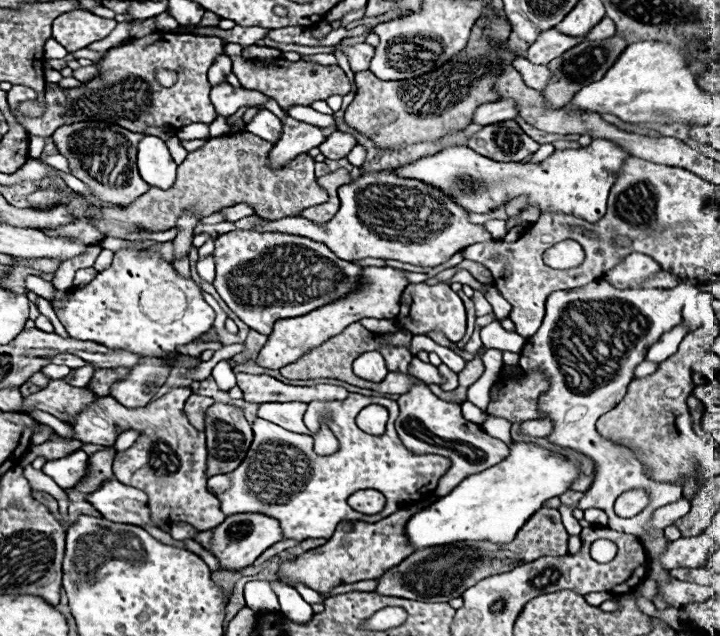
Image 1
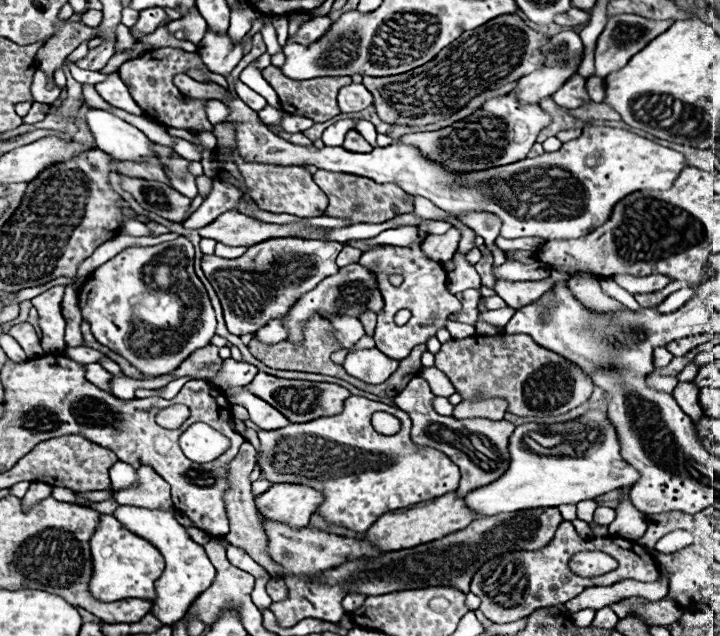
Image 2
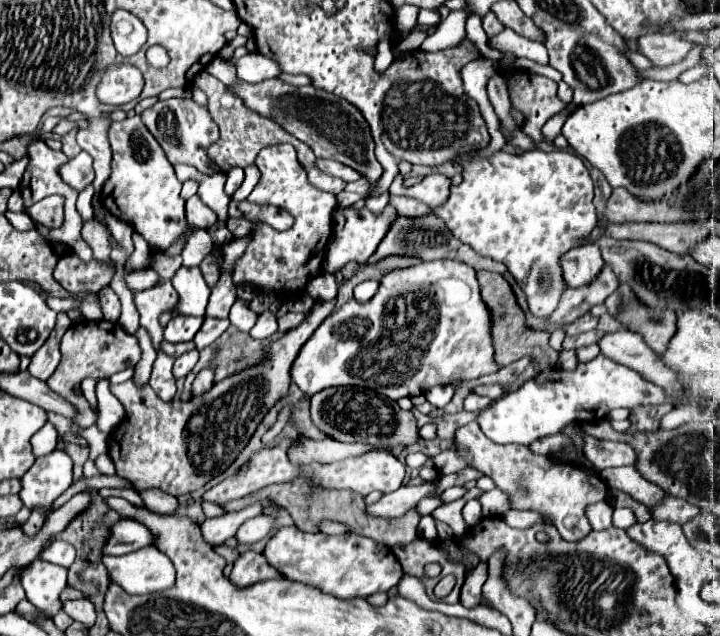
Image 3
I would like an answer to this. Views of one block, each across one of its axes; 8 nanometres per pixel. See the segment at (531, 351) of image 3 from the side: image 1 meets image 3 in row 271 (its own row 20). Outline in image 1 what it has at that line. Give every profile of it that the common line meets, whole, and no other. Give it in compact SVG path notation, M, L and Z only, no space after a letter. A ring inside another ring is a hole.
M480 20L474 26L468 46L456 54L452 62L446 62L440 70L428 72L420 78L388 82L376 78L370 70L356 72L358 94L346 108L344 122L370 138L380 150L396 150L418 142L436 142L450 132L464 130L478 106L496 100L492 86L500 72L500 62L504 60L510 64L510 60L516 58L516 54L506 50L506 44L498 50L492 48L490 40L482 34L484 24L486 20Z

